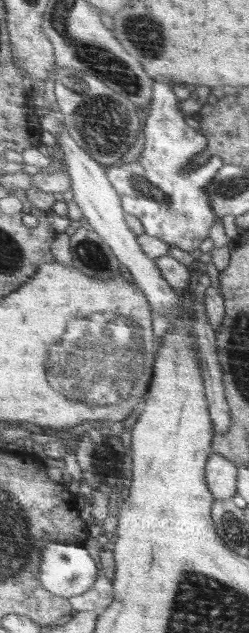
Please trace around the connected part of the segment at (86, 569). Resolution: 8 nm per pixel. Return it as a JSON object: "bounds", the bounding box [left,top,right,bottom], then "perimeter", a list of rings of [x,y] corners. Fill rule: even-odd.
{"bounds":[38,542,98,599],"perimeter":[[[50,542],[48,548],[44,548],[42,552],[39,568],[38,579],[44,590],[56,597],[66,599],[86,593],[94,585],[96,576],[98,576],[96,562],[86,552],[86,548],[82,548],[82,544],[77,543]]]}

